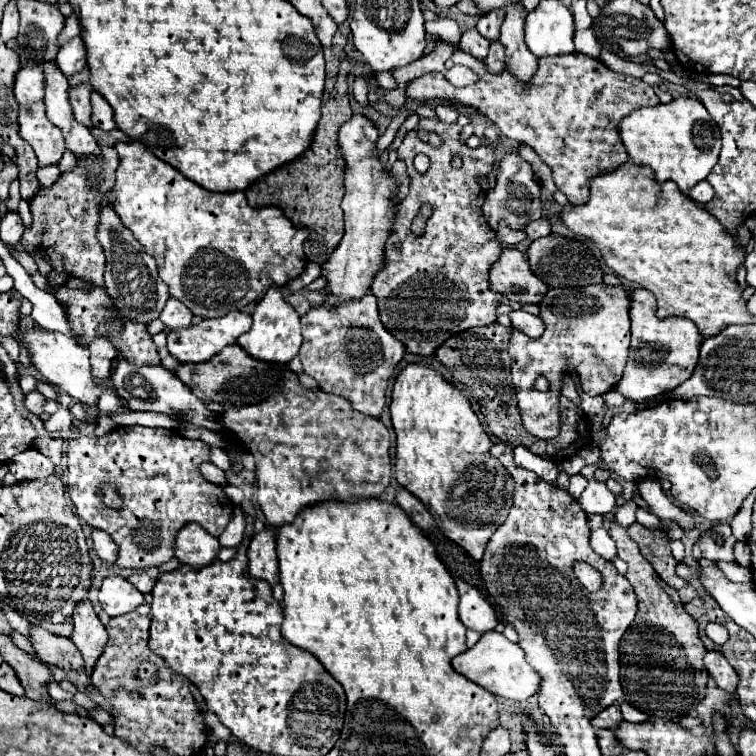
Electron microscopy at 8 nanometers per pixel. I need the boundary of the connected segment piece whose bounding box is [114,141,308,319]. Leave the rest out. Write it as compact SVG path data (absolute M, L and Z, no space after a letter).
M132 141L132 143L116 143L116 151L120 155L120 165L116 169L116 185L114 185L114 195L116 195L116 215L120 217L122 225L126 229L132 231L134 239L144 247L144 251L148 251L148 255L152 255L158 263L158 275L160 279L168 285L170 289L170 295L180 299L186 307L190 307L190 311L194 315L200 315L204 319L210 319L210 317L222 317L226 315L228 311L232 309L244 309L246 305L258 301L266 291L268 287L284 287L288 285L292 279L296 279L298 275L302 275L304 267L306 267L306 257L304 257L304 239L308 237L308 229L300 229L296 227L290 219L284 217L284 213L276 207L266 207L266 209L252 209L248 203L246 203L246 197L244 193L212 193L212 191L206 191L204 187L192 183L190 179L186 179L178 169L174 169L172 165L160 161L158 157L154 157L150 151L144 149L142 143L138 141Z

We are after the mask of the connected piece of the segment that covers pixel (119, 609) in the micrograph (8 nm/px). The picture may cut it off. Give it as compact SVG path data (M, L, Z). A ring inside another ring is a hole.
M112 575L102 581L98 601L110 617L118 617L118 615L126 615L126 613L134 611L138 605L142 605L144 595L126 577Z

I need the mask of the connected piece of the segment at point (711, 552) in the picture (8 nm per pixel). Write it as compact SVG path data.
M702 535L698 539L698 547L702 551L702 557L712 559L712 561L734 561L734 555L732 555L734 543L736 543L734 537L728 537L722 543L718 543L714 537L706 537L706 535Z

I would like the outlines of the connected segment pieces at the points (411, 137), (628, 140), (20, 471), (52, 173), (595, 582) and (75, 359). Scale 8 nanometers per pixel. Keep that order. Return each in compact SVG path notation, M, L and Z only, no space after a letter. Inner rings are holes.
M438 117L432 119L420 119L420 127L436 131L442 139L444 145L434 149L426 143L422 143L416 135L416 131L410 131L402 145L398 147L398 157L406 161L408 175L410 175L410 195L400 203L398 207L398 217L396 217L396 229L386 241L386 267L376 275L370 291L378 299L378 313L382 325L406 347L408 353L412 355L422 355L422 357L432 357L436 349L450 339L450 335L462 333L472 327L482 327L482 325L492 325L496 321L496 307L502 303L502 293L492 291L488 283L488 271L490 267L500 259L502 253L502 243L496 235L496 231L486 223L482 215L482 203L486 197L486 191L480 185L482 177L488 177L494 163L496 155L494 149L490 147L480 147L480 149L470 149L460 141L460 127L458 123L446 125ZM418 153L424 153L430 157L430 169L420 175L414 167L414 157ZM458 155L462 159L462 167L454 169L452 167L452 157ZM424 203L434 205L432 217L426 221L426 231L424 235L416 237L410 229L412 219L420 211ZM396 245L402 245L396 249Z
M676 97L668 105L642 107L620 121L620 139L636 165L646 165L656 173L656 181L674 181L682 193L688 193L718 161L720 131L706 107L696 97Z
M30 449L30 451L18 453L8 463L8 469L16 477L16 481L28 481L28 479L38 479L38 477L52 475L54 465L46 455L42 455L36 449Z
M50 165L50 167L38 169L36 175L38 175L38 181L40 181L40 187L52 187L54 181L58 179L58 175L60 175L60 169L58 169L58 165Z
M578 563L574 573L576 573L576 577L580 579L580 583L582 583L588 591L598 591L598 589L602 587L602 577L600 577L600 573L598 573L596 569L592 569L590 565Z
M32 329L32 331L16 331L16 339L26 347L28 355L30 355L30 363L32 367L36 367L36 371L42 375L42 379L58 389L62 389L64 393L68 393L70 397L78 399L80 403L88 405L88 407L96 407L98 405L98 397L102 391L110 391L116 395L116 391L108 385L98 385L94 381L94 377L90 375L90 361L88 361L88 347L84 347L82 343L78 343L76 339L70 339L62 333L56 331L46 331L46 329Z

